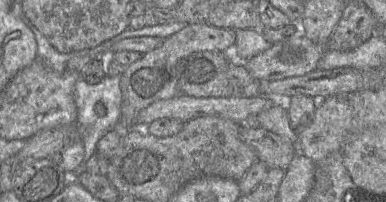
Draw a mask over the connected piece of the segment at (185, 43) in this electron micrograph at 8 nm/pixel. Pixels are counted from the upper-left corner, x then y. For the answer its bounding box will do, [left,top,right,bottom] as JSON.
[117,23,236,132]

